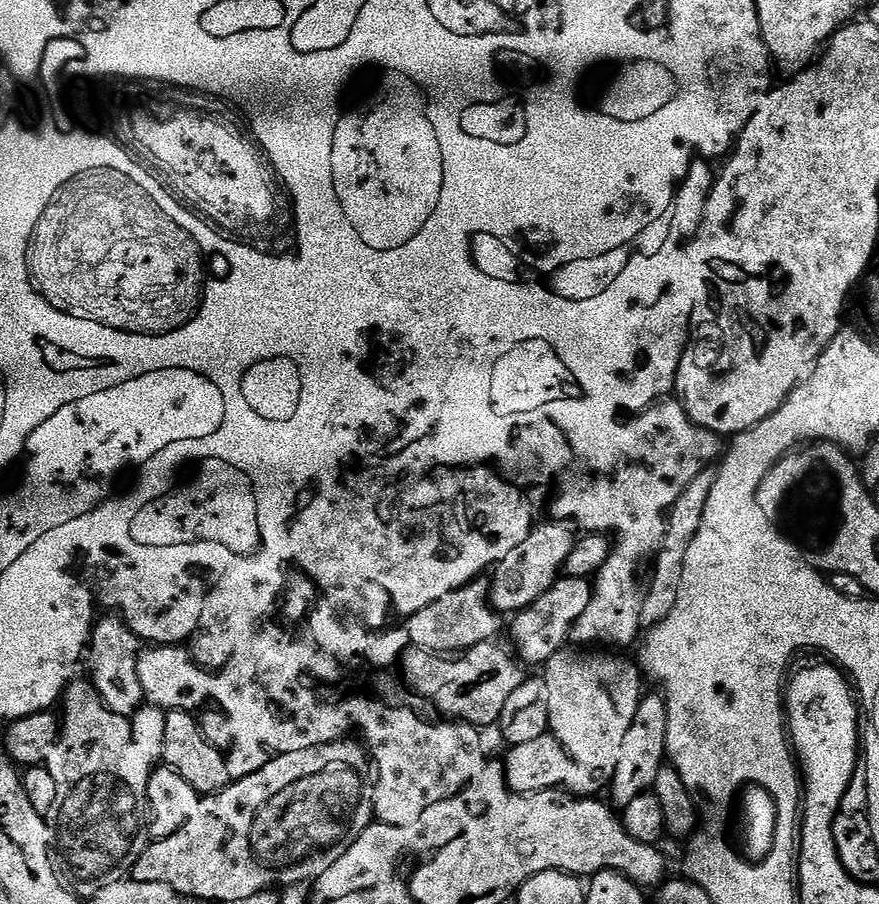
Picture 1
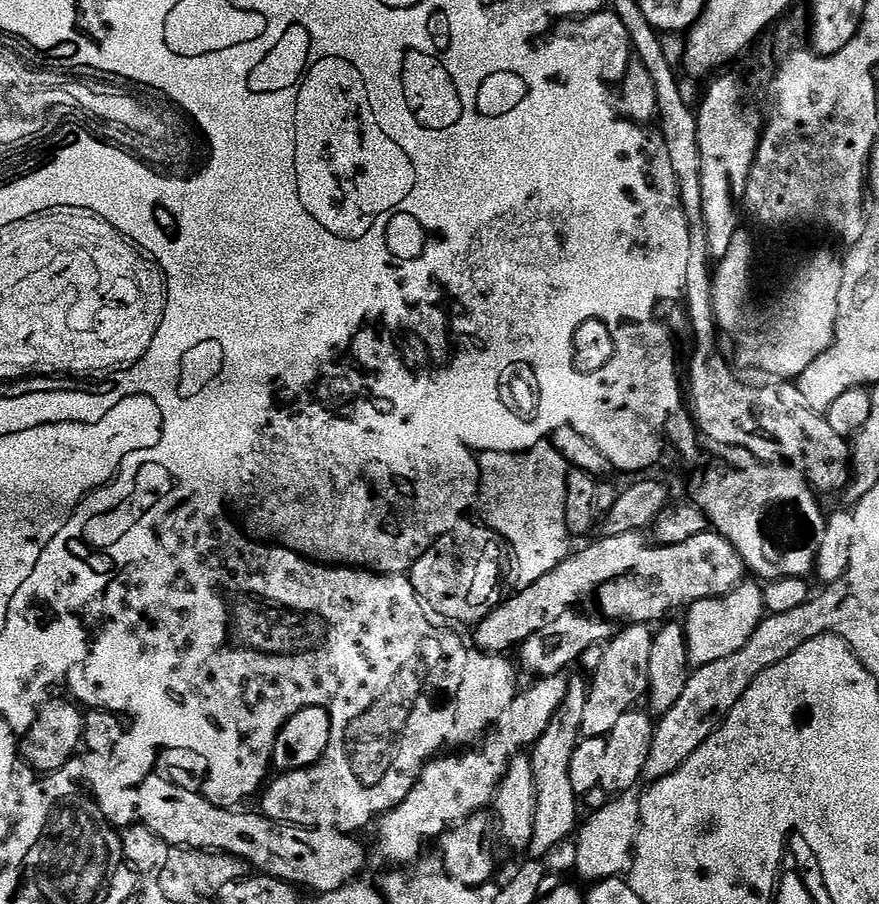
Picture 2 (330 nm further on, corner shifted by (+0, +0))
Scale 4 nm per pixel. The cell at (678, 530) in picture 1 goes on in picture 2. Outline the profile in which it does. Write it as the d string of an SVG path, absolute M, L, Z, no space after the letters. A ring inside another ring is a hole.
M628 624L623 628L605 645L600 668L592 674L581 726L583 737L607 737L622 715L630 712L637 705L635 703L647 695L653 629L647 624Z

